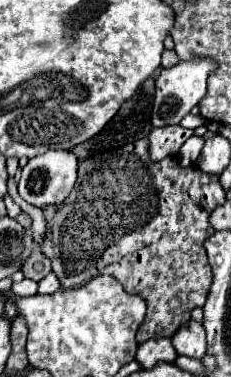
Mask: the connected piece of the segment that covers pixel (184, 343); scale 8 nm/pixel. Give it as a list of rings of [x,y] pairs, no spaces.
[[[190,320],[190,324],[184,324],[180,328],[178,334],[174,334],[172,338],[174,342],[174,348],[178,354],[182,356],[190,356],[190,358],[196,358],[196,360],[202,360],[206,356],[206,332],[202,328],[202,324]]]

